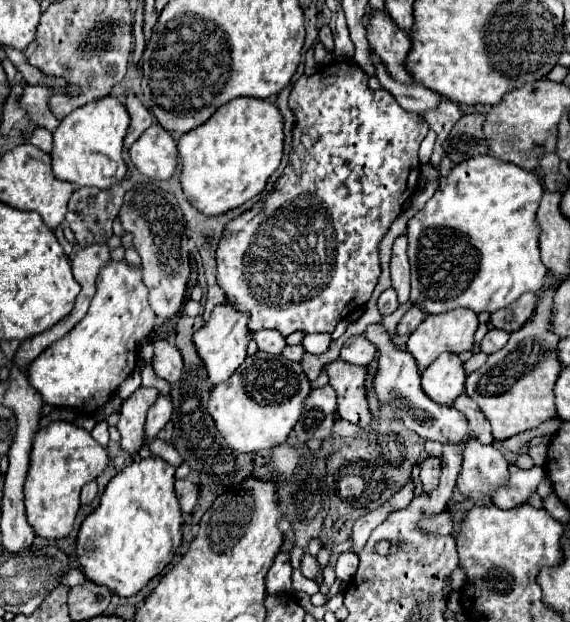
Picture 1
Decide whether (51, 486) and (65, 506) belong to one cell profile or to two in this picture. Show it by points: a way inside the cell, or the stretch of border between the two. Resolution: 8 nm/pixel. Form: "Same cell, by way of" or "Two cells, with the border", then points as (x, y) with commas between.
Same cell, by way of (49, 503)

